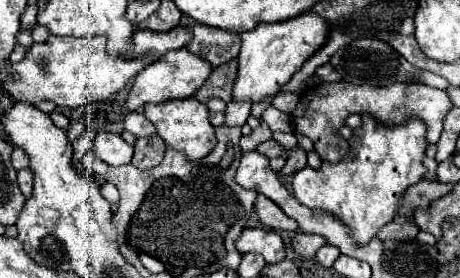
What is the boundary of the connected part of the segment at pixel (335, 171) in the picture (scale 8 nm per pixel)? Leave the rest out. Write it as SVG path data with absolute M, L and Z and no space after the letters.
M362 115L362 127L354 129L354 137L348 141L350 157L340 163L324 161L320 169L300 169L292 179L292 193L302 205L328 211L340 219L348 227L350 237L358 245L366 245L380 227L394 219L406 189L424 177L422 159L428 145L424 133L426 127L420 119L410 119L410 123L400 127L386 127L370 115Z

